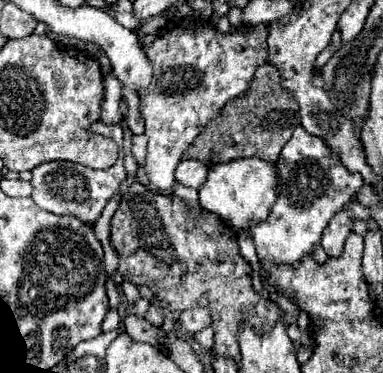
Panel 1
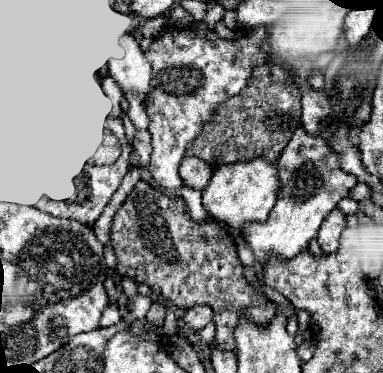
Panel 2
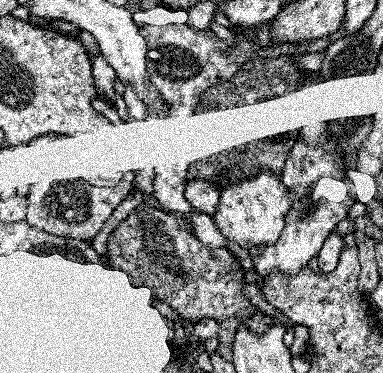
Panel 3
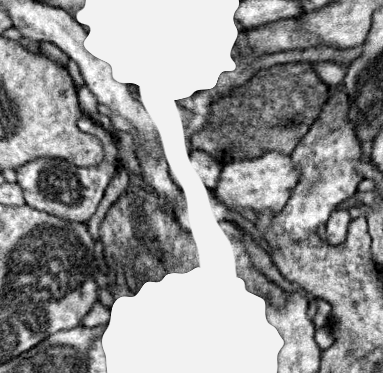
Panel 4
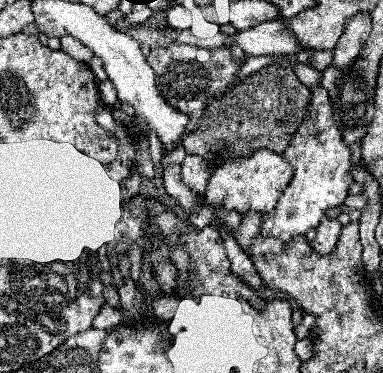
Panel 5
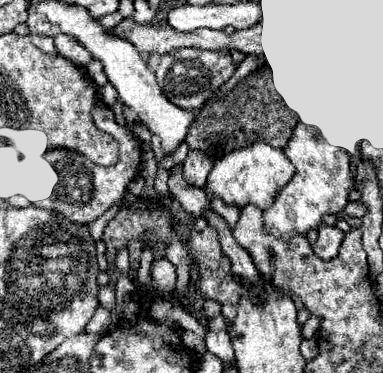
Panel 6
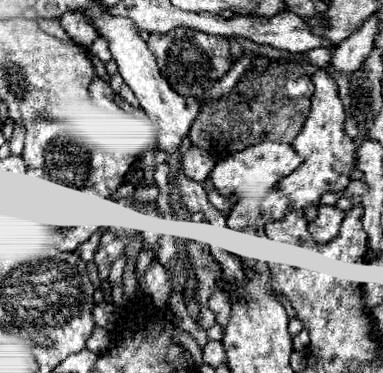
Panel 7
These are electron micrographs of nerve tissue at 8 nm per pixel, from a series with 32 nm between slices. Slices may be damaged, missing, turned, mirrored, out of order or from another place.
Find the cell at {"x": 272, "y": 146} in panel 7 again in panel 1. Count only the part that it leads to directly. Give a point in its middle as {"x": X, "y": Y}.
{"x": 240, "y": 191}

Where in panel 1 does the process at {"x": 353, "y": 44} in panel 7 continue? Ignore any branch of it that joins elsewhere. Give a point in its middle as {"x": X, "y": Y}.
{"x": 350, "y": 24}

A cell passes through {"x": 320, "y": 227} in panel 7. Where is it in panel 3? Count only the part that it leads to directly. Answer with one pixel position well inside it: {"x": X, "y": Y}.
{"x": 328, "y": 257}

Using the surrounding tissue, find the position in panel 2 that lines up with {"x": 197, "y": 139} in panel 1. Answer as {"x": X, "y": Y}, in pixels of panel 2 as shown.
{"x": 200, "y": 138}

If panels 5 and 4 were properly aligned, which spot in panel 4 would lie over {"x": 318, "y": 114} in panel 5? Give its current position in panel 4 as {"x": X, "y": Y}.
{"x": 334, "y": 113}

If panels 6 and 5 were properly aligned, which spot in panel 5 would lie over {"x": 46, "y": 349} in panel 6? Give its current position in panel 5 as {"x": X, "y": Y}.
{"x": 54, "y": 342}

